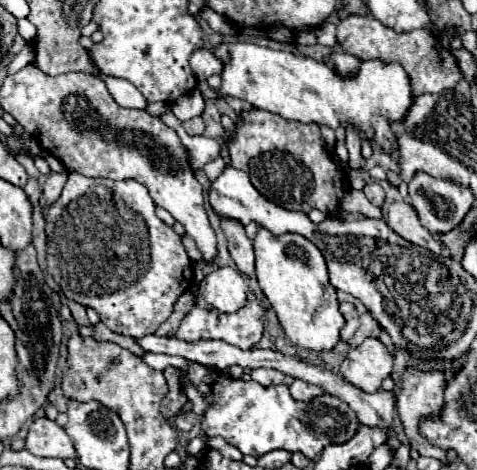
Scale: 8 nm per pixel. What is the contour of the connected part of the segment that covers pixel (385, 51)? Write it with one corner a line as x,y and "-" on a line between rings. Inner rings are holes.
347,16
337,24
337,40
343,46
347,54
357,56
359,60
397,60
409,76
413,76
413,94
429,94
429,92
441,92
447,88
455,88
455,84
461,80
461,72
457,68
457,60
453,58
451,50
443,48
439,38
435,38
433,32
425,30
413,30
407,34
397,34
395,30
383,26
379,20
369,16

